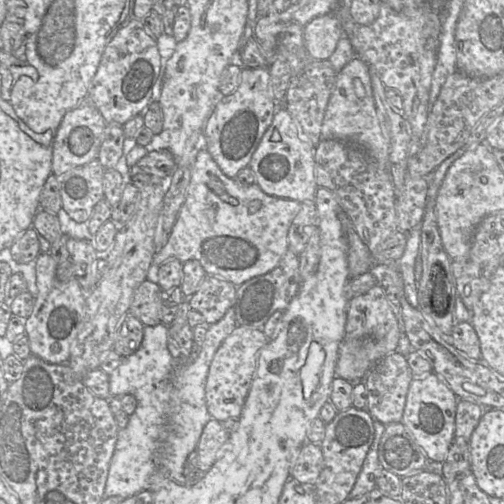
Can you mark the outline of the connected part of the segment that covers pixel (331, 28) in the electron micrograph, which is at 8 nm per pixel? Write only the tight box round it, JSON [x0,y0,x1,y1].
[303,11,343,60]

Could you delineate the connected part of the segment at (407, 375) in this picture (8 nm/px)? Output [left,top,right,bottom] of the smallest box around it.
[364,352,414,425]

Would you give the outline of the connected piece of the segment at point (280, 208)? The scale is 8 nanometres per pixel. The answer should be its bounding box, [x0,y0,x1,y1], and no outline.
[148,147,301,287]

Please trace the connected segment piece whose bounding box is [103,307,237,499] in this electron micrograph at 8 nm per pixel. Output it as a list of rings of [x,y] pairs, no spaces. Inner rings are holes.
[[[230,307],[219,321],[209,324],[205,339],[199,347],[198,356],[193,362],[187,360],[188,357],[174,358],[170,355],[167,348],[167,325],[159,323],[155,326],[144,326],[140,347],[133,354],[123,357],[120,365],[109,375],[110,395],[131,394],[135,397],[137,406],[129,416],[127,426],[118,431],[103,498],[118,496],[125,499],[142,490],[148,490],[150,478],[155,472],[163,472],[180,484],[187,482],[183,476],[184,463],[188,454],[196,449],[204,426],[212,418],[207,410],[205,399],[205,384],[209,366],[221,343],[236,326],[235,308]]]

